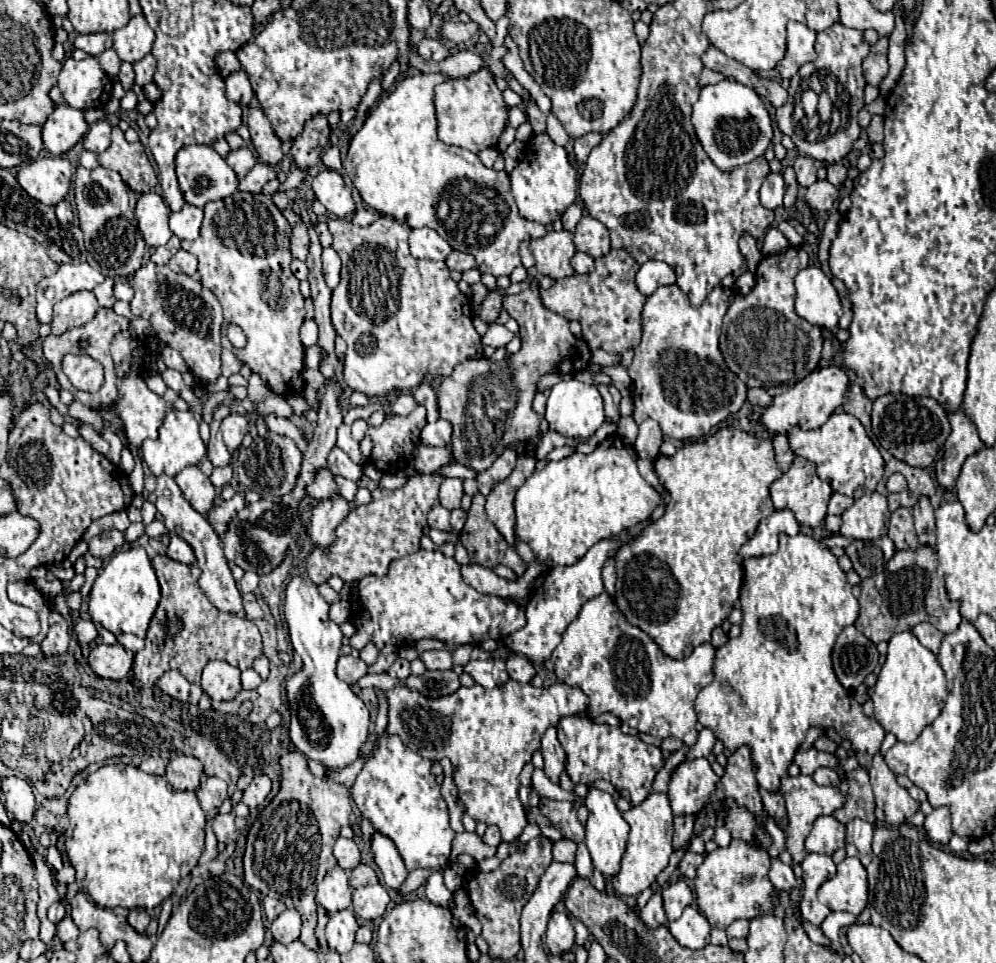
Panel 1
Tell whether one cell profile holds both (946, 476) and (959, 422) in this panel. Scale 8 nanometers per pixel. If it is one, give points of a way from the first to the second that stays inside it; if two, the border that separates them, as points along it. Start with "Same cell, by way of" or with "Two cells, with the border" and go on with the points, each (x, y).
Same cell, by way of (948, 448)

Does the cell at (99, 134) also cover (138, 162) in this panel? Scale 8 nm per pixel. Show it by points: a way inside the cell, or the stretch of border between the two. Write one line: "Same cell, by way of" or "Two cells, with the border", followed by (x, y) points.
Two cells, with the border (98, 156), (101, 153), (103, 153), (103, 151), (106, 151), (109, 148), (112, 127)

